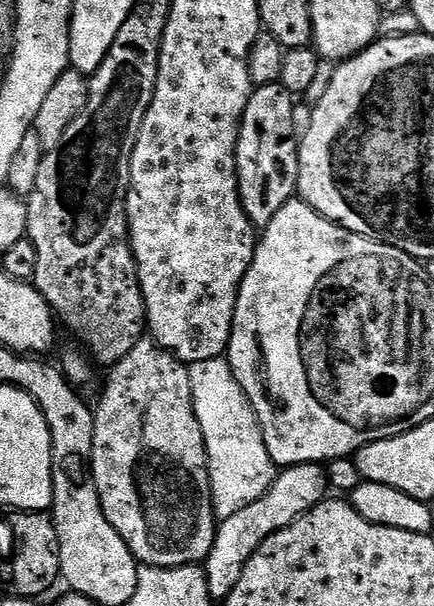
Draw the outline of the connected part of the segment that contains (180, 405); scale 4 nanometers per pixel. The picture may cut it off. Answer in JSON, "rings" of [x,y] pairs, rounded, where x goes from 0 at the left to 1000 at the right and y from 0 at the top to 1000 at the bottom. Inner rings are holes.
{"rings":[[[339,553],[327,558],[276,599],[267,599],[251,611],[253,624],[244,629],[244,637],[235,642],[235,657],[217,675],[217,723],[212,724],[212,777],[221,790],[221,804],[230,817],[230,837],[240,837],[240,850],[258,870],[295,896],[304,916],[329,934],[357,932],[394,939],[417,932],[465,932],[475,919],[488,909],[488,899],[502,881],[498,871],[498,855],[493,851],[493,825],[484,809],[484,766],[475,749],[475,733],[470,718],[461,711],[461,698],[452,691],[452,678],[442,665],[442,632],[438,630],[435,607],[389,583],[376,569],[366,569],[353,556]]]}

